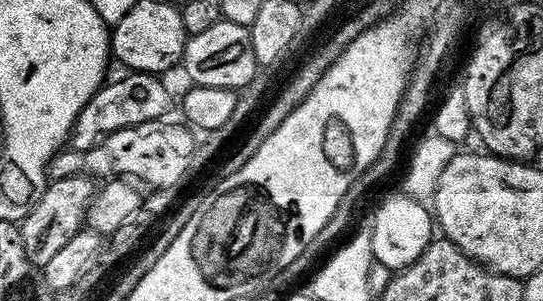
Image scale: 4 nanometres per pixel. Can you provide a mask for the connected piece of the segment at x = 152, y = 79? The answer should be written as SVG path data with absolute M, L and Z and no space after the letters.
M127 72L124 75L124 78L119 78L116 82L108 81L100 86L98 92L87 101L85 108L81 108L71 129L70 149L88 150L101 140L105 140L105 136L121 128L129 128L146 122L158 122L170 115L167 113L171 110L171 94L167 91L162 77L134 72Z

